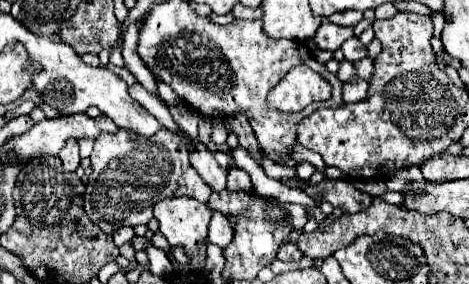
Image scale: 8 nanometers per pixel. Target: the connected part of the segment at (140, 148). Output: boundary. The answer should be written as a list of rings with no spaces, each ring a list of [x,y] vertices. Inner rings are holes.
[[[122,129],[112,137],[102,133],[90,155],[92,177],[86,185],[88,191],[84,193],[84,211],[88,219],[102,227],[104,233],[114,233],[116,227],[148,223],[152,219],[152,207],[166,197],[192,197],[200,203],[208,203],[212,189],[190,165],[188,149],[188,135],[176,135],[168,129],[156,133],[150,141]],[[128,185],[132,185],[132,191],[128,191]]]

